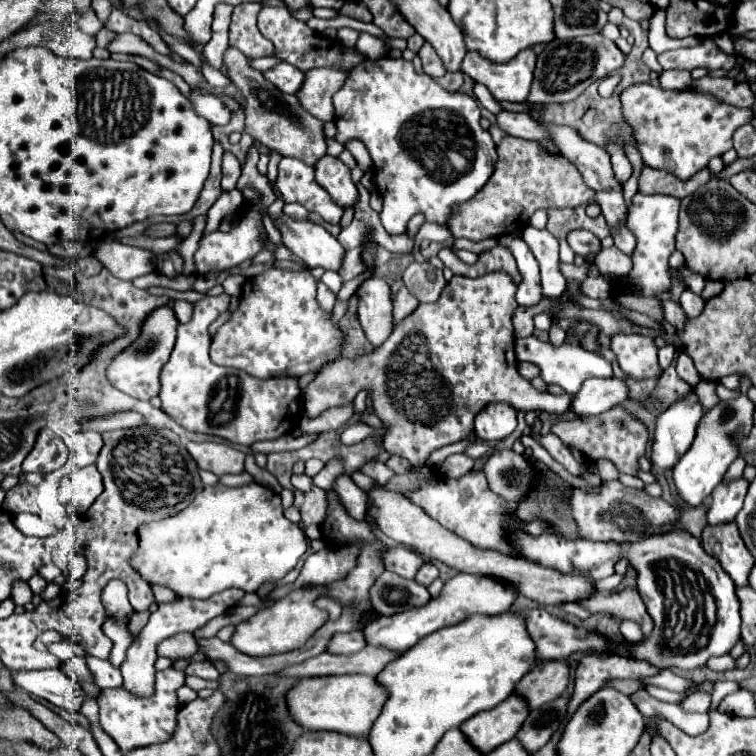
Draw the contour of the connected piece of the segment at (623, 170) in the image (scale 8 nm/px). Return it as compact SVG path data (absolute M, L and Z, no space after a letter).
M609 144L609 154L611 154L611 162L613 162L613 170L615 170L615 178L625 184L627 178L631 176L631 166L627 156L623 154L623 150L615 144Z

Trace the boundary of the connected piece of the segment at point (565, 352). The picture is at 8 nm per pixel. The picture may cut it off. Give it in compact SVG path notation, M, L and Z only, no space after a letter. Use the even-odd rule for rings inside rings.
M527 336L527 338L521 338L521 340L515 340L515 356L517 356L517 360L533 362L535 366L539 366L539 370L541 370L539 376L547 384L561 386L567 394L577 394L581 384L587 378L609 378L609 376L613 376L611 364L605 358L583 350L575 342L573 344L563 344L563 346L551 346L549 342L541 342L535 336Z

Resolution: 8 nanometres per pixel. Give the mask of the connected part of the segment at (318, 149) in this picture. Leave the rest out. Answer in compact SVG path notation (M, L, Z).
M227 48L225 66L229 68L229 80L241 90L245 96L245 116L247 124L245 130L261 142L265 148L279 152L281 156L297 158L309 166L313 166L319 158L325 156L325 136L323 136L323 122L315 120L313 116L307 116L303 108L299 108L299 100L295 100L295 94L283 94L277 88L271 88L267 80L263 80L263 74L253 70L249 66L249 58L243 56L237 48Z

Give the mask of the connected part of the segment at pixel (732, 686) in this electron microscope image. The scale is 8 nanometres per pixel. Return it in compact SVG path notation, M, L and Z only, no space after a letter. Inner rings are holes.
M718 681L714 685L712 692L711 706L709 707L708 712L713 712L718 710L719 702L735 690L740 688L739 684L732 681Z

